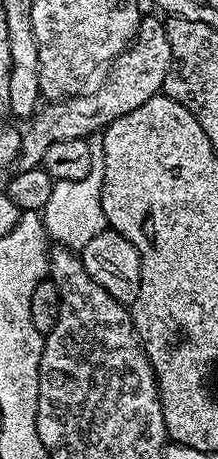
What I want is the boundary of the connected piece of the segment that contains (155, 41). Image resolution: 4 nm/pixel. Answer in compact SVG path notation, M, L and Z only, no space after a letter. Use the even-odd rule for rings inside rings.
M157 16L142 17L141 23L137 25L136 36L125 47L124 52L117 55L112 63L113 71L110 72L109 79L98 90L90 89L88 92L74 94L71 98L63 98L60 102L49 102L28 119L26 126L29 127L24 127L23 130L16 169L41 166L43 156L47 156L47 148L51 148L51 144L56 144L58 140L92 139L100 135L119 116L135 112L139 104L147 104L147 100L162 93L165 77L172 67L171 44L167 41L165 22L157 19Z

